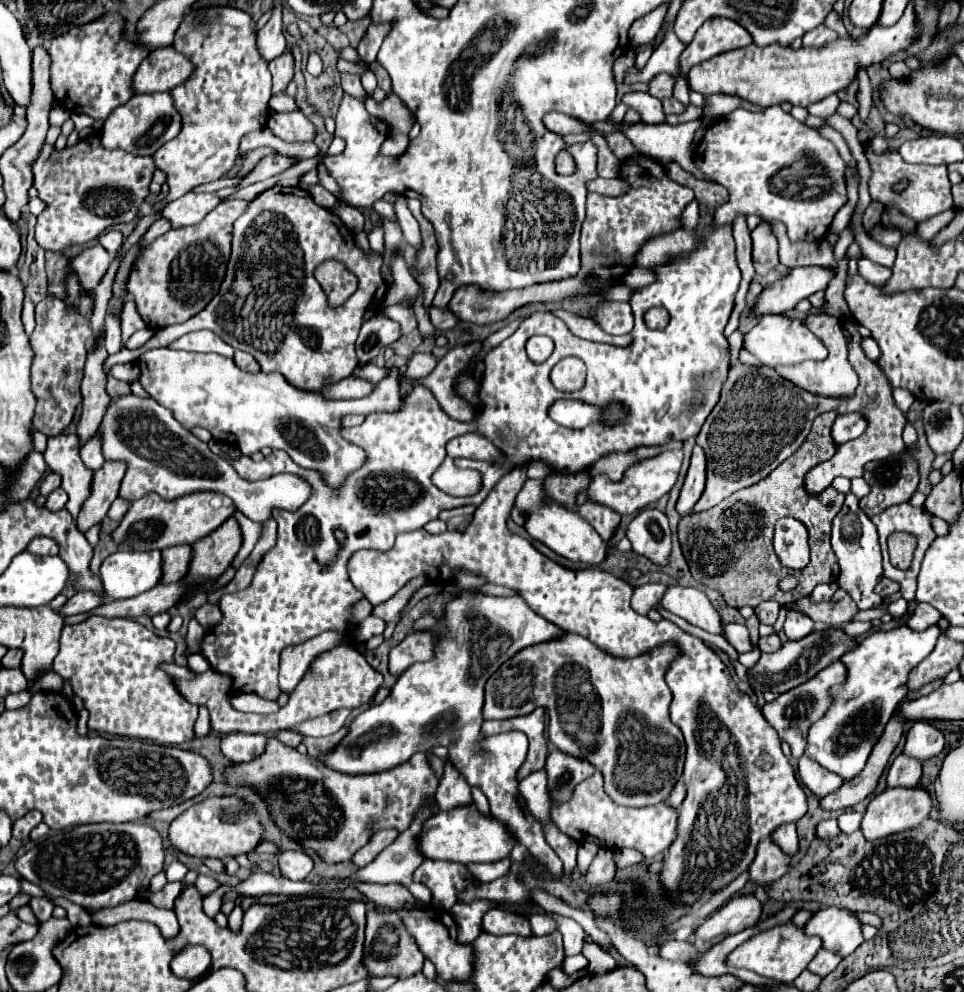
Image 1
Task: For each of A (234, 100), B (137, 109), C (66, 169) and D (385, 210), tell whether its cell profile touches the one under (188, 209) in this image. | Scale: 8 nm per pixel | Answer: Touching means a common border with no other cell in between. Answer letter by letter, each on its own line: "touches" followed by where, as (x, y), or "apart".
A: touches (174, 199)
B: apart
C: apart
D: apart

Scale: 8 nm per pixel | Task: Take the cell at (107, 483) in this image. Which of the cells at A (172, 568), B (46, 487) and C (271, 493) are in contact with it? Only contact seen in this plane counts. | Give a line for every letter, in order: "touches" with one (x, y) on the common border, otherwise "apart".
A: apart
B: apart
C: touches (124, 473)

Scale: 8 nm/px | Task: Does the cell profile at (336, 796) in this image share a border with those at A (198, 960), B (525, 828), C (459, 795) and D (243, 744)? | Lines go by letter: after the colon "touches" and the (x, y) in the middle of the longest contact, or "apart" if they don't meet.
A: apart
B: touches (369, 773)
C: touches (436, 787)
D: touches (253, 758)

